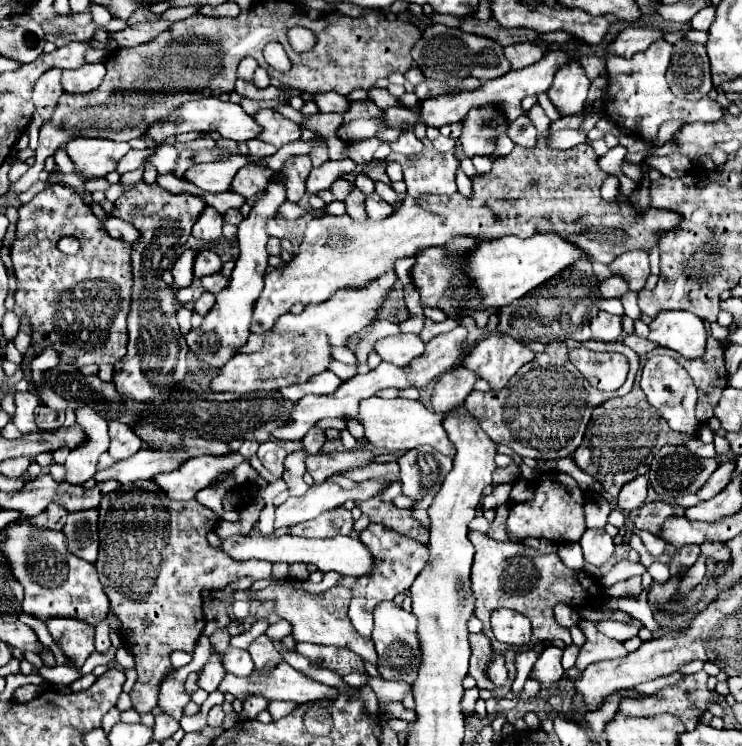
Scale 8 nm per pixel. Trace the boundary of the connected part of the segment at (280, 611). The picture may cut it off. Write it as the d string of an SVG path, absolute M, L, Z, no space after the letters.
M286 580L280 586L268 586L264 590L250 590L252 598L260 600L276 600L276 614L282 616L292 624L292 636L296 642L310 642L310 644L332 644L340 648L350 648L352 652L360 654L366 662L376 664L376 650L374 642L370 638L362 638L350 618L348 618L348 604L352 600L352 590L344 588L342 584L336 584L334 588L322 592L322 594L308 594L300 588L292 586L292 580Z

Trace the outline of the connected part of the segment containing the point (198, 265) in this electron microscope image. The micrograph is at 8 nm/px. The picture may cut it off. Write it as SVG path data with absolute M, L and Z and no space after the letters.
M202 250L196 254L194 258L194 276L202 278L202 276L210 276L222 270L222 260L216 252L212 250Z

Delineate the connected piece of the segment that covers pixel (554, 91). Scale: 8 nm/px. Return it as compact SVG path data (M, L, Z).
M572 62L560 68L546 94L560 116L580 116L586 106L588 88L590 80L586 78L582 66L578 62Z

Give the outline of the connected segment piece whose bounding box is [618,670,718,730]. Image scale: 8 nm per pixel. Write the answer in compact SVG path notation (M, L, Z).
M702 670L702 672L696 672L692 676L684 676L682 682L674 684L674 686L666 686L662 688L660 692L652 694L652 696L644 696L644 698L622 698L622 704L620 704L620 712L626 714L626 716L656 716L656 714L672 714L676 718L682 720L682 724L686 726L686 730L694 730L700 716L706 712L706 706L710 702L718 702L718 694L716 692L710 692L706 688L706 680L708 680L708 674Z

